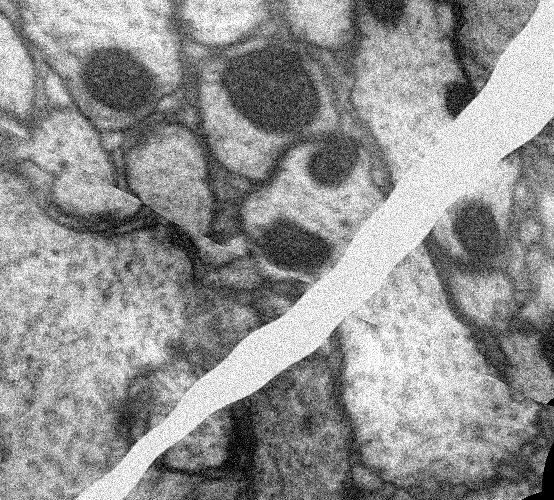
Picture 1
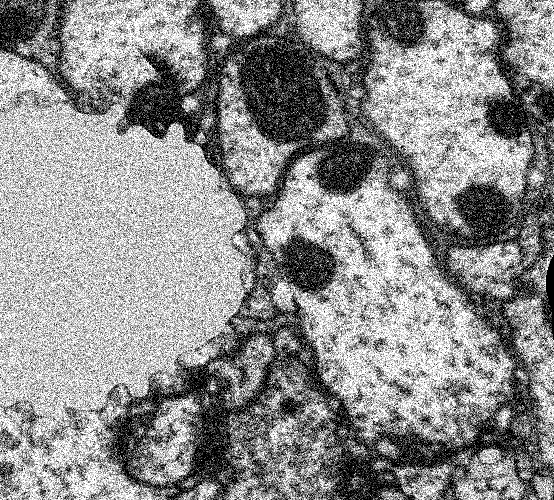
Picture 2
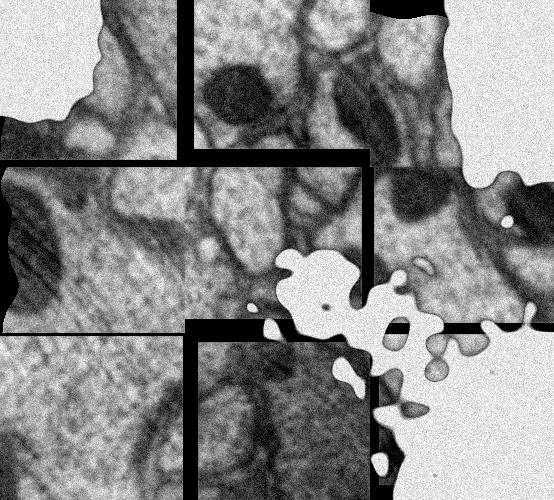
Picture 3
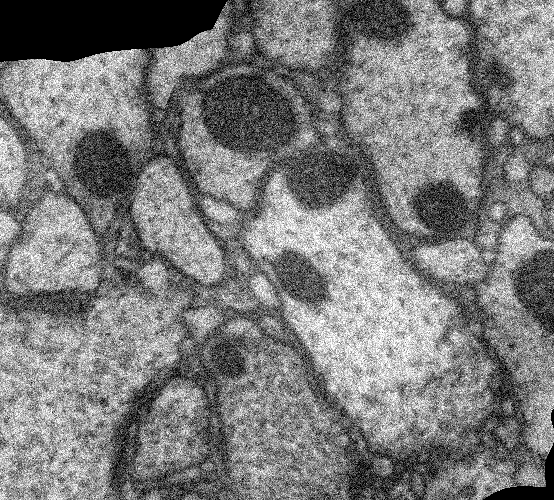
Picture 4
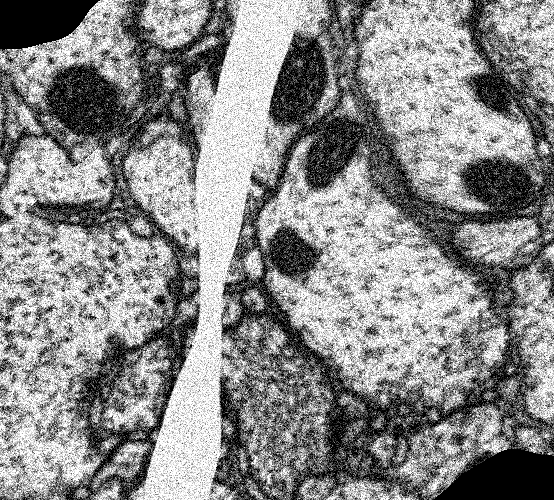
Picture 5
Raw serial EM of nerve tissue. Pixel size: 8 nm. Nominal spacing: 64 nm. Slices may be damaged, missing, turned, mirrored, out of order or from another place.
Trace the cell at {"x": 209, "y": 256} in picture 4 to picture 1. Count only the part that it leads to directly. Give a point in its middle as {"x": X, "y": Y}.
{"x": 166, "y": 169}

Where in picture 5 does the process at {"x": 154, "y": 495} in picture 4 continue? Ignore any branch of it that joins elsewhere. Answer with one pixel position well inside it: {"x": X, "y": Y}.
{"x": 126, "y": 463}

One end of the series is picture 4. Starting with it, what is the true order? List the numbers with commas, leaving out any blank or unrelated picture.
4, 3, 5, 1, 2

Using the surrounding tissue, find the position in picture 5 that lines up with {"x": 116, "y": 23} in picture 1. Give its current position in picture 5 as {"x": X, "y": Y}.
{"x": 80, "y": 43}

